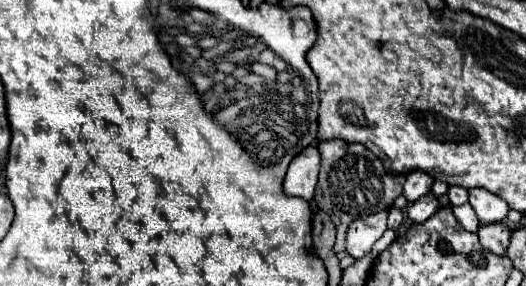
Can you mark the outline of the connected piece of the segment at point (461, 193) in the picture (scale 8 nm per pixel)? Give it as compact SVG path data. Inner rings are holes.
M451 185L447 191L447 199L451 205L463 205L463 203L467 203L467 189Z

